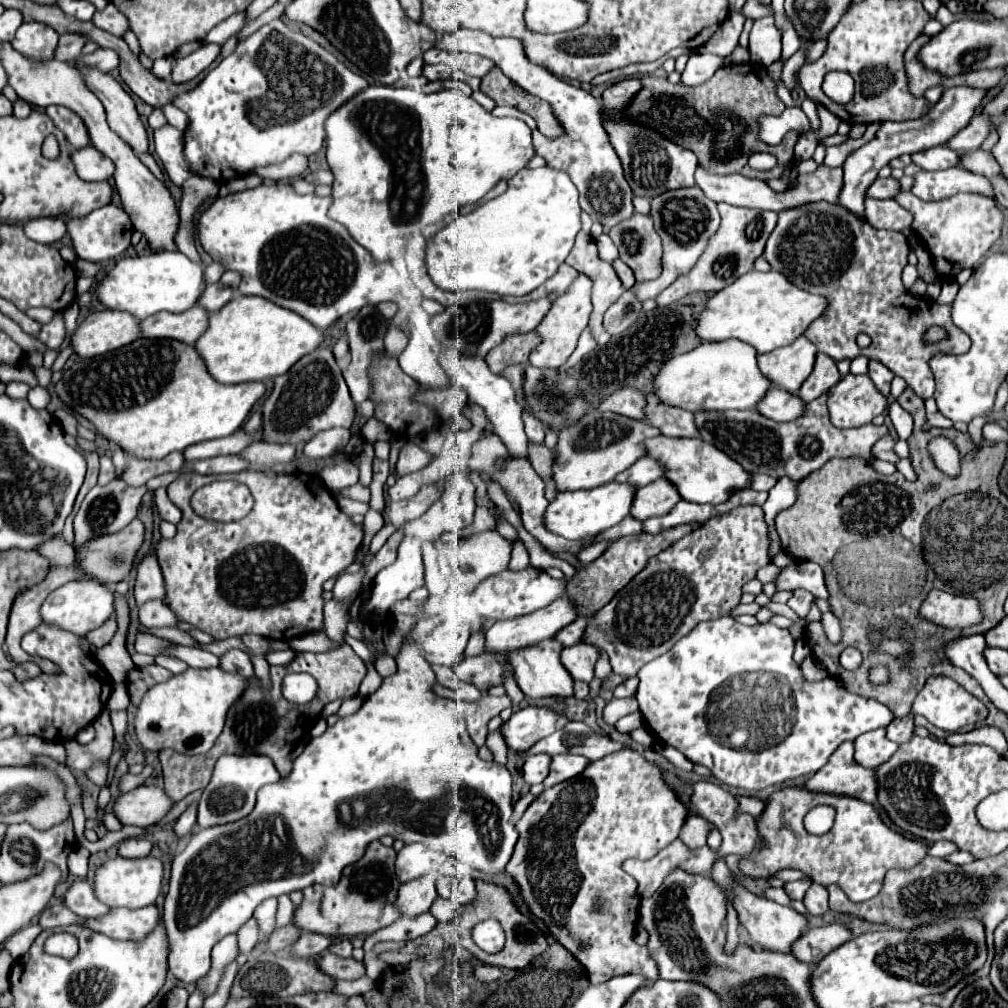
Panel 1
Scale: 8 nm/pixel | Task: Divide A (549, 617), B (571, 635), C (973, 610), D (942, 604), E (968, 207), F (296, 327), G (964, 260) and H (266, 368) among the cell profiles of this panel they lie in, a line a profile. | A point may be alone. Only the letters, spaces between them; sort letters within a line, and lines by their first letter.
A
B
C D
E G
F H

